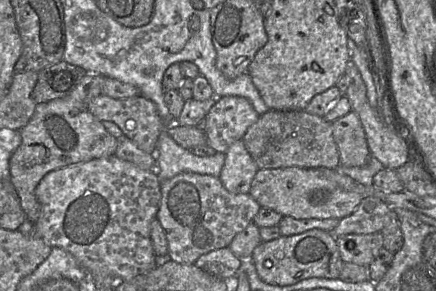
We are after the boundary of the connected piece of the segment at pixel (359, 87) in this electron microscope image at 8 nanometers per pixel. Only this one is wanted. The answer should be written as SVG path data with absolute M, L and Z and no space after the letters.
M350 57L345 74L350 78L350 84L345 97L350 101L351 112L355 112L361 121L371 155L379 160L384 168L397 170L410 160L404 141L396 134L393 126L385 124L377 110L370 106L366 96L366 86L358 68L351 62Z

